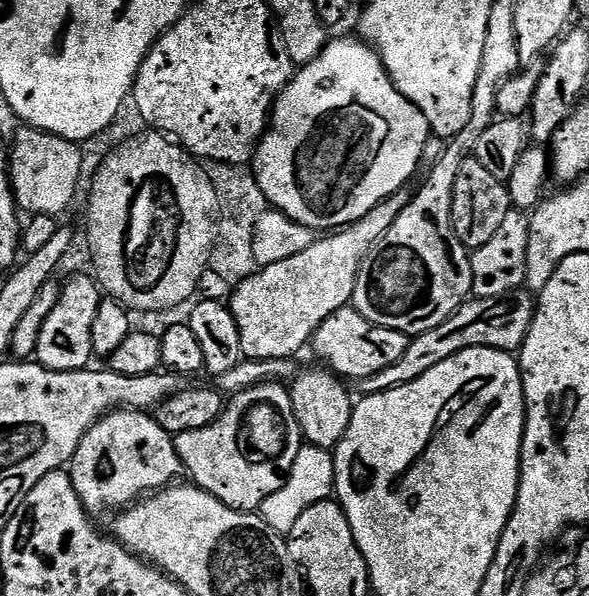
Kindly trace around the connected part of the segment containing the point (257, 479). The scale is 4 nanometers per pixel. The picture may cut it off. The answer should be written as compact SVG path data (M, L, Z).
M272 382L270 384L255 384L252 388L246 388L244 392L236 392L226 401L222 414L215 419L212 424L205 426L201 430L193 430L192 432L180 432L174 437L175 449L179 455L182 467L191 471L190 479L194 481L200 488L204 488L210 496L222 502L225 506L229 506L238 512L255 512L262 509L265 498L269 498L269 494L277 494L277 490L281 490L281 486L287 481L287 476L293 470L293 462L297 462L297 454L303 448L305 443L303 439L303 431L299 429L297 422L297 414L293 410L293 402L291 401L290 391L282 383Z

